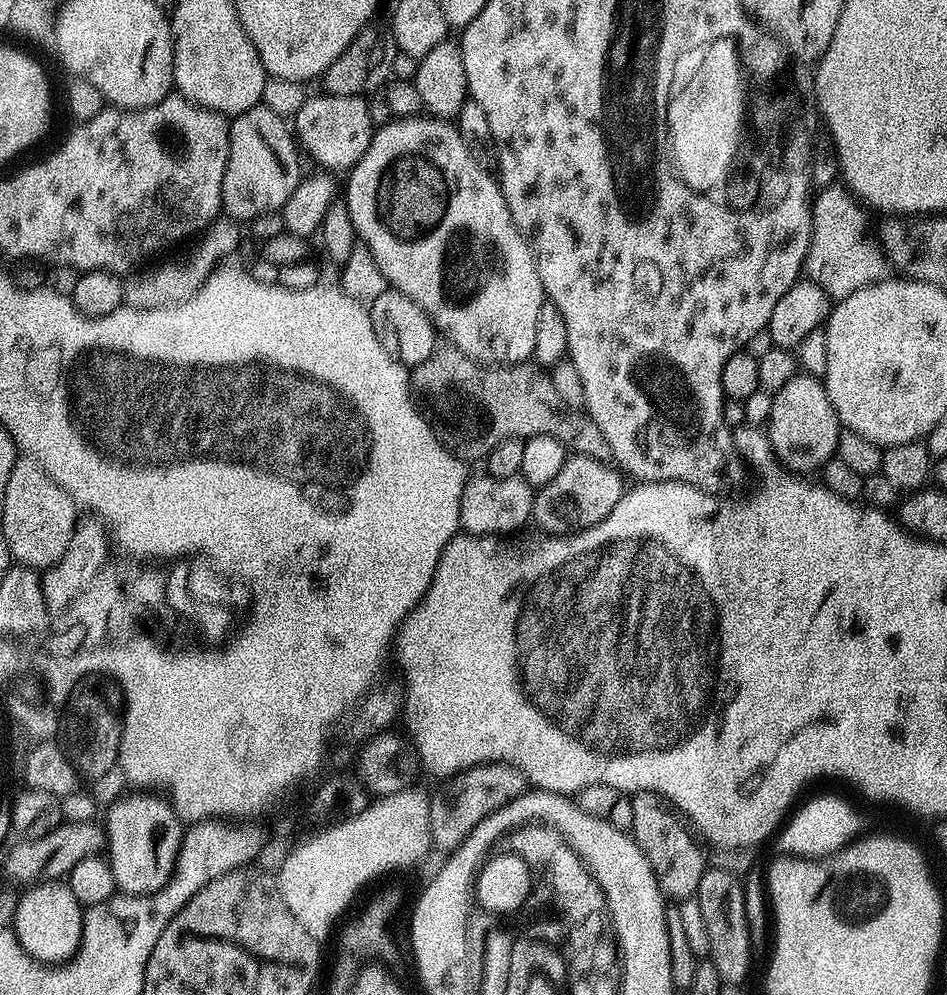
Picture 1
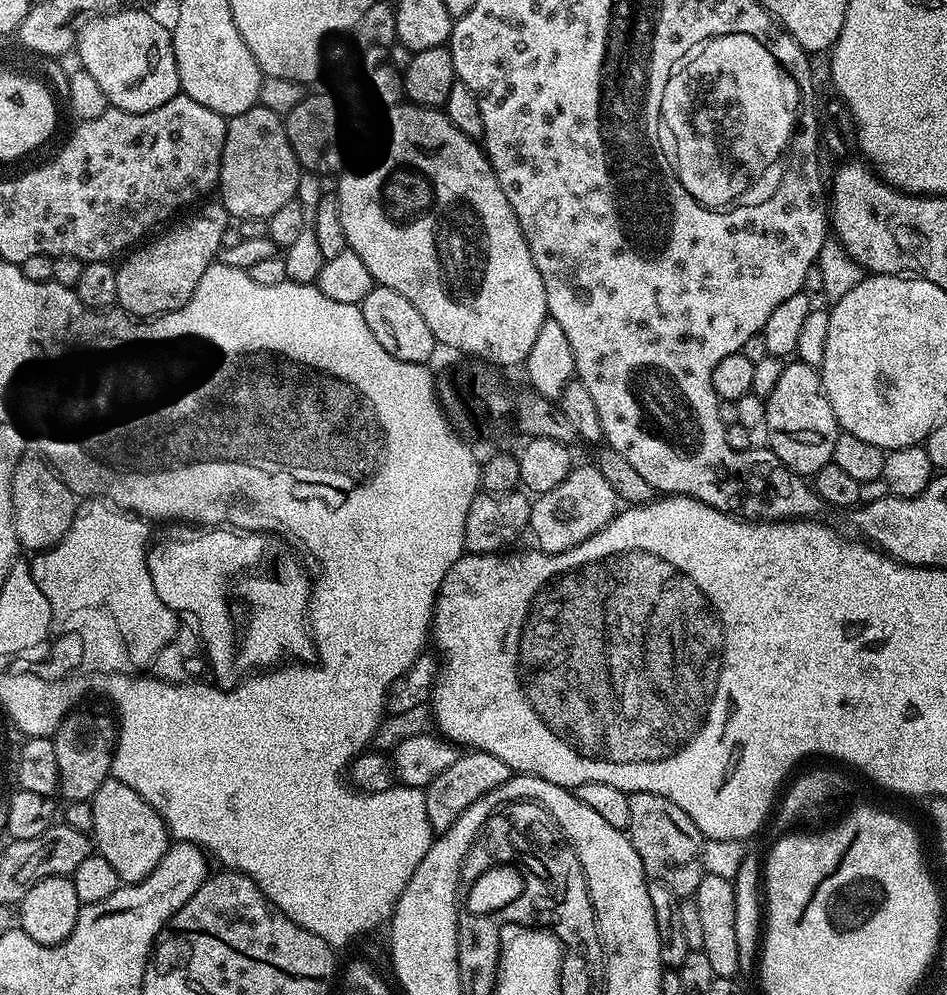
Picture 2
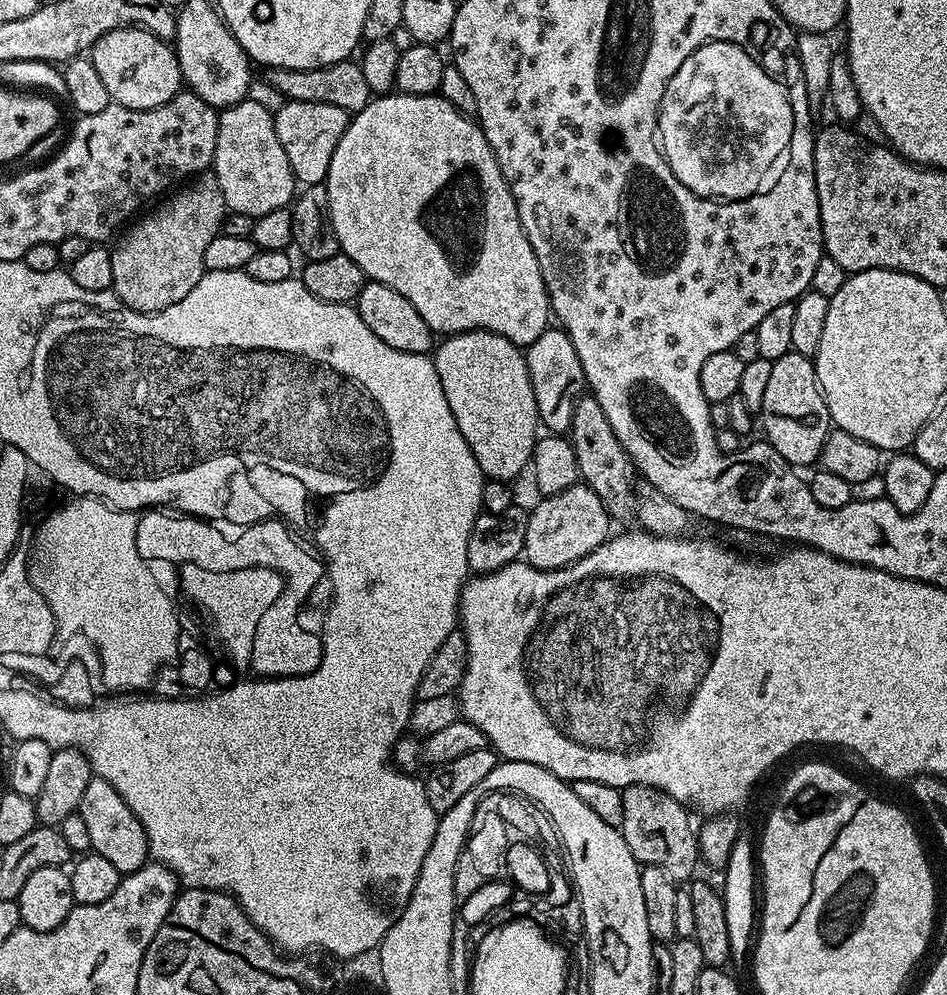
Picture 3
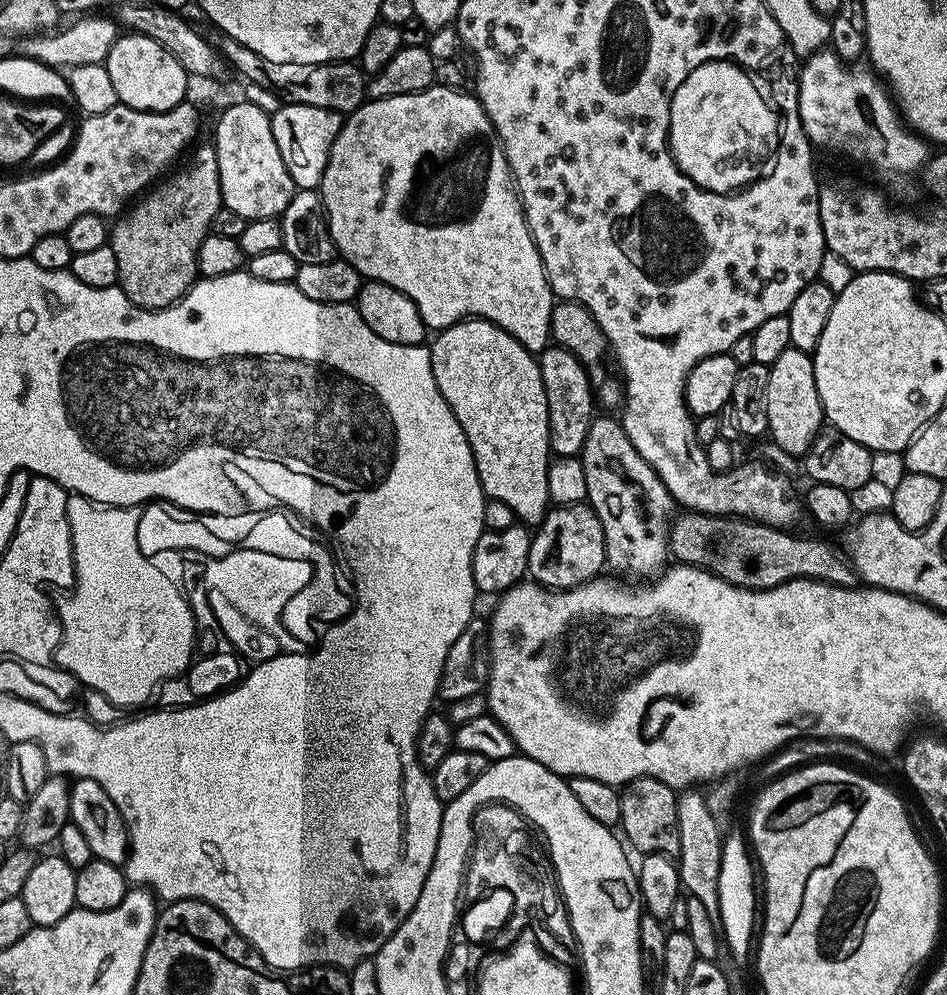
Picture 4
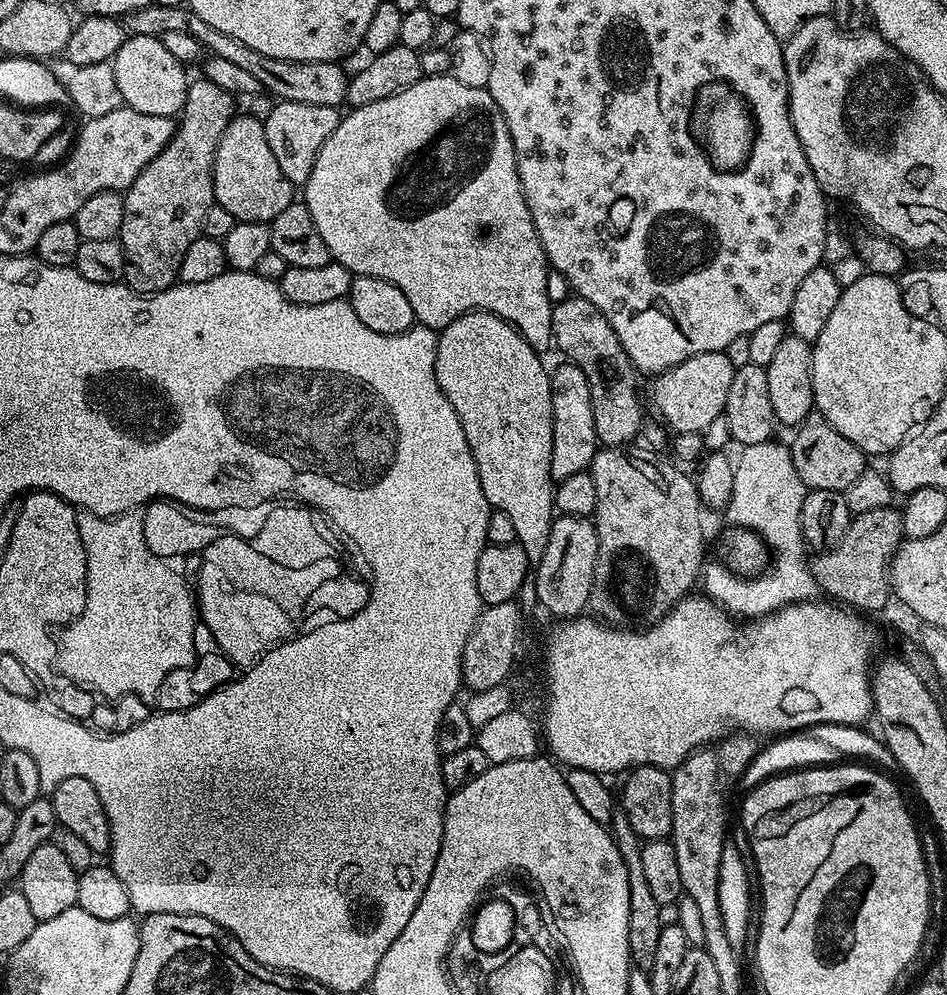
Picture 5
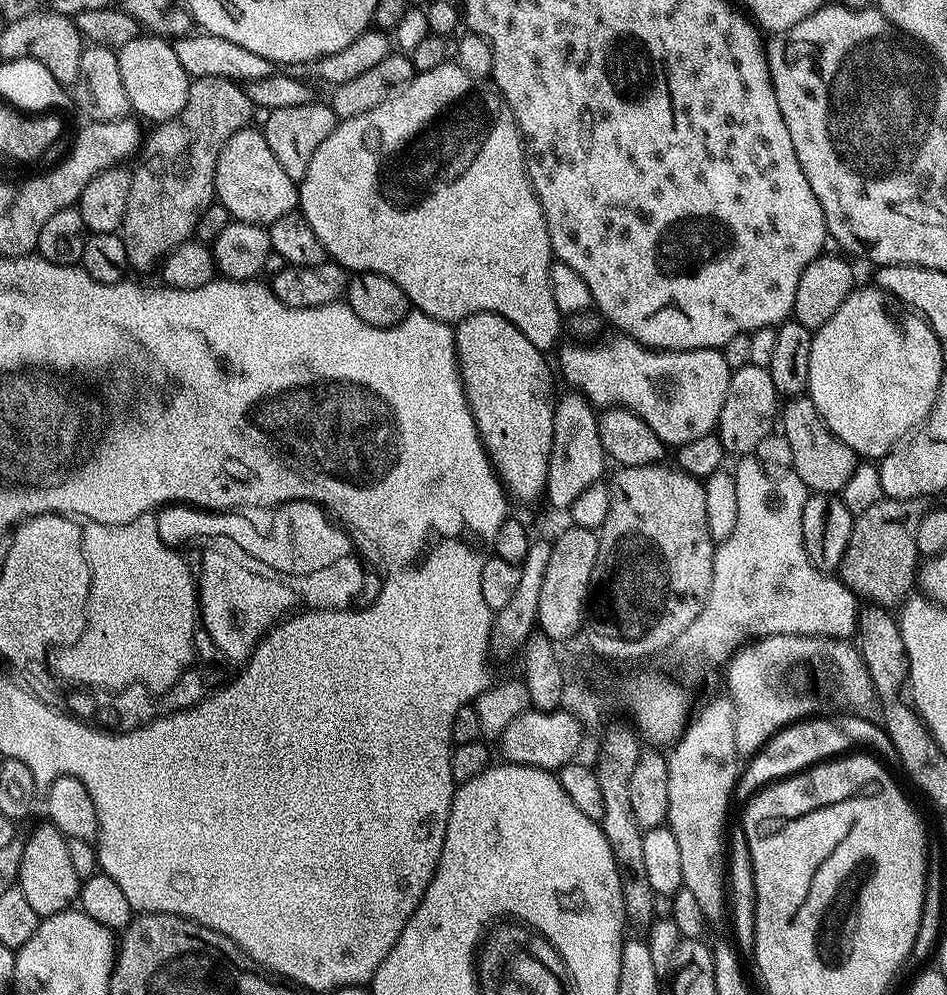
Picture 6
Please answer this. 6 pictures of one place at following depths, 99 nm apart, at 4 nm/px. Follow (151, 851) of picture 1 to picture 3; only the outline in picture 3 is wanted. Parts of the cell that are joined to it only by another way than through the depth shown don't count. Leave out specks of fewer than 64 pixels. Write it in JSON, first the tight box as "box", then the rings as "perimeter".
{"box":[79,778,149,874],"perimeter":[[[93,778],[90,786],[86,786],[86,794],[82,794],[79,813],[82,822],[86,822],[92,851],[102,858],[107,858],[114,865],[114,870],[127,874],[137,872],[143,864],[149,863],[146,830],[142,822],[138,822],[134,810],[126,806],[126,802],[120,797],[118,790],[110,786],[110,782]]]}

